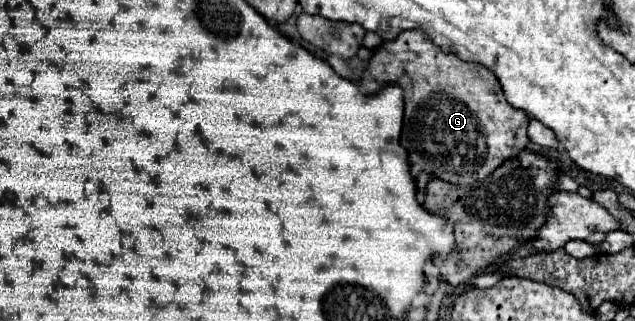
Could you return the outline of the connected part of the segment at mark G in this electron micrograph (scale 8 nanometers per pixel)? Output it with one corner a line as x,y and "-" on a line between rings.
408,30
402,32
396,40
384,42
384,48
378,48
368,64
368,70
362,76
360,90
364,94
376,94
388,84
398,84
404,90
404,126
400,144
406,148
410,164
418,166
422,172
432,178
440,178
448,184
466,186
474,180
482,180
494,172
502,160
516,158
528,144
528,114
512,108
504,98
500,82
494,80
494,74
476,62
462,62
460,58
446,54
442,48
434,52
434,70
430,62
430,38
424,32

